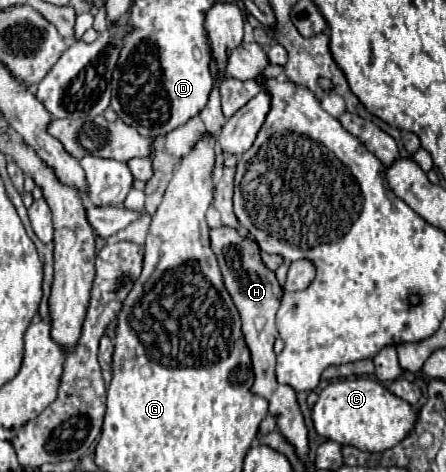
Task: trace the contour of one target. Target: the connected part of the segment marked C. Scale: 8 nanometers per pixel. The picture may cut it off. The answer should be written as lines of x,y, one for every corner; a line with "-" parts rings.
364,377
330,383
320,393
318,403
312,409
312,421
318,435
332,439
340,445
354,445
360,451
368,453
382,453
400,443
400,439
408,437
412,433
412,427
416,427
416,415
416,407
392,395
378,381

